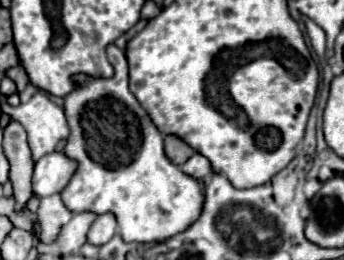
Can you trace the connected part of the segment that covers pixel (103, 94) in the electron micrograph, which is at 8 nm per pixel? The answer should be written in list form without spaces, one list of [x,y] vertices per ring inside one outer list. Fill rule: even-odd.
[[[114,44],[106,48],[108,60],[114,66],[112,78],[90,78],[84,74],[74,74],[74,92],[64,98],[64,114],[70,126],[70,136],[64,146],[64,154],[78,162],[74,176],[68,186],[60,192],[64,206],[78,212],[94,214],[114,214],[118,220],[118,234],[126,242],[164,242],[166,238],[186,230],[202,212],[202,184],[186,176],[180,166],[172,164],[164,154],[164,136],[152,124],[150,116],[138,104],[136,96],[128,90],[128,64],[126,56]]]

